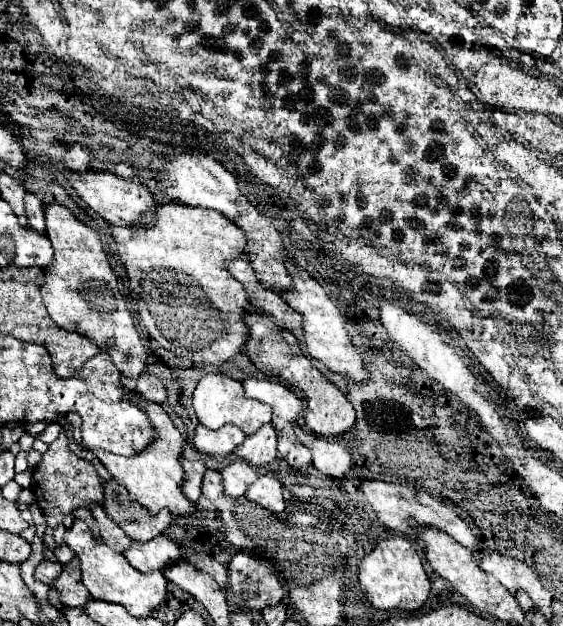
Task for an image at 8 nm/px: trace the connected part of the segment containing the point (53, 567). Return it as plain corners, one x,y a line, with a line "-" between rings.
40,561
36,567
36,579
50,585
50,581
54,581
54,577
58,577
58,573
62,571
62,565
58,561

